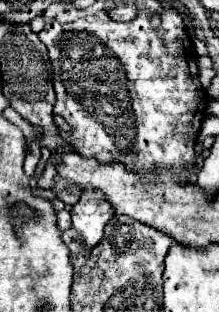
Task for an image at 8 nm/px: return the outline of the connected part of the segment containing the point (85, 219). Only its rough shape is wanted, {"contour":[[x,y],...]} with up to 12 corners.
{"contour":[[85,190],[71,210],[73,228],[95,248],[113,210],[101,192]]}

